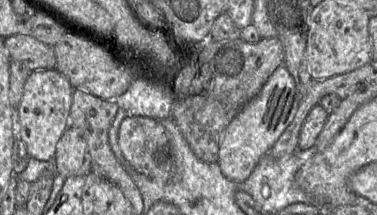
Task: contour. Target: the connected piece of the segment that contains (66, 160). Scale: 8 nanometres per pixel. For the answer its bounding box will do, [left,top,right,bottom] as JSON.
[53,126,91,177]

